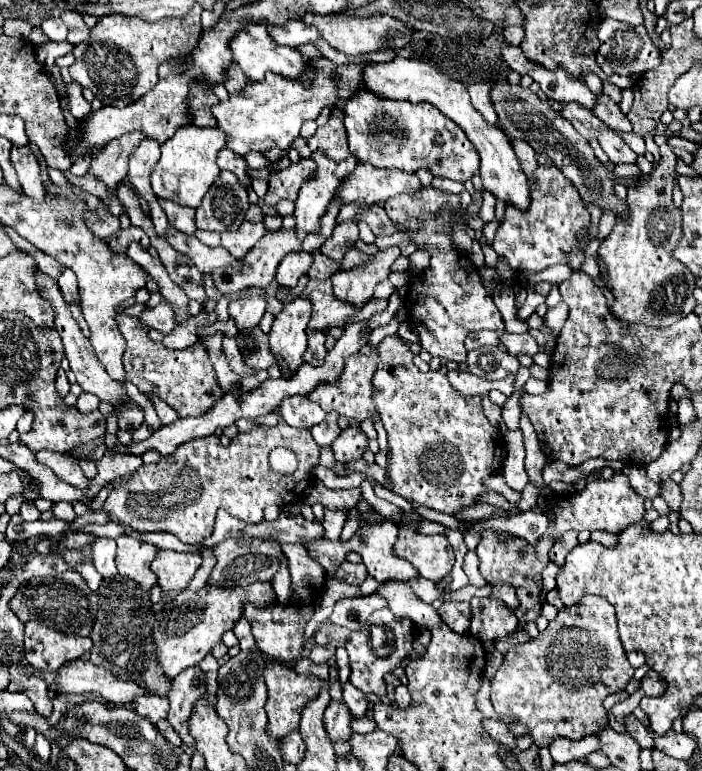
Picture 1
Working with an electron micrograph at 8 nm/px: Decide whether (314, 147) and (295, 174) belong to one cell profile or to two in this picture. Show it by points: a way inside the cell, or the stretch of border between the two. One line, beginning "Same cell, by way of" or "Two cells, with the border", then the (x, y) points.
Two cells, with the border (295, 202), (303, 182), (306, 182), (313, 176), (317, 167), (314, 160), (302, 158)

